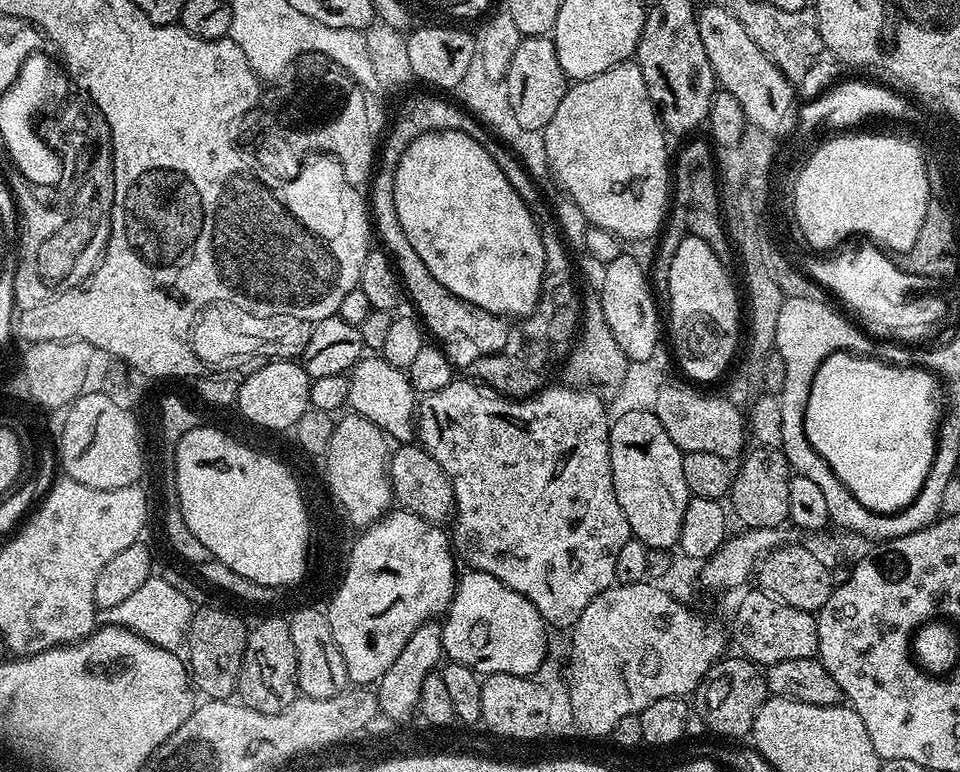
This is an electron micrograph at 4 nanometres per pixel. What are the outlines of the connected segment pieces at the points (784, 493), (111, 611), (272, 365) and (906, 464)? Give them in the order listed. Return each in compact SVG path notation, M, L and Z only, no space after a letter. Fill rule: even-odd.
M753 447L753 452L739 461L732 477L730 512L741 520L745 529L779 528L789 523L790 514L790 482L794 475L780 448ZM745 459L745 460L744 460ZM744 460L744 461L743 461ZM736 515L736 516L735 516Z
M153 574L120 605L103 609L102 616L109 624L119 624L122 628L131 628L132 631L158 646L176 650L179 649L179 644L181 647L185 643L193 611L194 603L192 604L191 598L178 585L163 580L159 574Z
M269 360L253 367L248 377L240 380L240 393L237 394L235 407L252 424L280 432L283 428L295 429L298 418L308 411L310 405L310 386L303 363L291 360Z
M836 352L833 356L824 359L822 366L818 366L818 374L814 374L810 386L810 398L806 402L804 433L812 449L828 463L830 470L834 470L834 474L844 483L846 490L850 490L850 494L856 501L862 506L866 506L871 512L897 512L910 502L914 502L918 490L922 490L922 486L926 482L926 474L930 470L932 459L936 457L937 431L942 420L940 404L936 399L940 396L940 386L942 390L942 384L935 375L922 367L900 367L897 364L885 363L879 358L866 359L870 358L865 358L860 354Z

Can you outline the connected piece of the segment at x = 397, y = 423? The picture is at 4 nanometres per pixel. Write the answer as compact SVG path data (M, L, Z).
M368 354L353 366L348 381L350 394L347 407L355 415L374 422L374 426L378 426L385 436L396 442L408 442L417 435L418 393L408 381L405 369L390 366L390 362L386 362L383 355Z

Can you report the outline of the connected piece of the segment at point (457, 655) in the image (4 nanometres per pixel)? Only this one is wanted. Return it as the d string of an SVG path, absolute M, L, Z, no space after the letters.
M475 570L465 573L456 581L456 592L442 620L443 655L449 661L470 666L477 674L535 677L548 656L549 635L536 607L510 586L498 582L494 574Z

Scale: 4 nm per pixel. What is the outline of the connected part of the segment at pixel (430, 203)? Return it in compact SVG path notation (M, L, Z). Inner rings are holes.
M442 130L422 132L414 138L394 173L394 210L398 210L398 222L402 222L410 246L451 296L498 317L525 318L535 311L544 272L541 225L518 196L518 190L510 186L506 174L498 170L498 162L494 162L487 147L470 138L470 134Z

